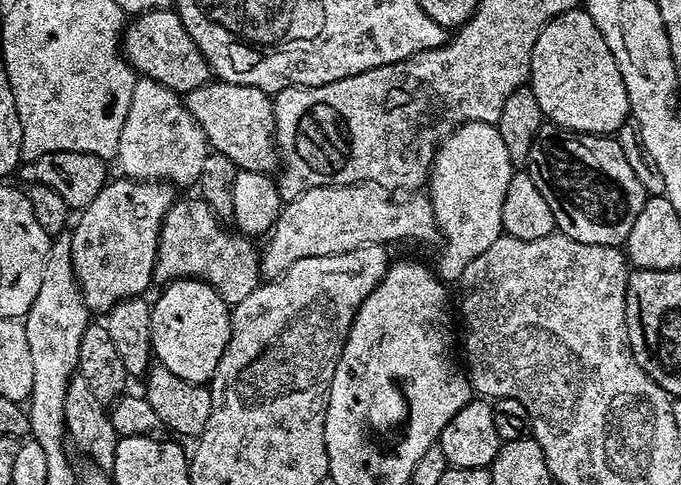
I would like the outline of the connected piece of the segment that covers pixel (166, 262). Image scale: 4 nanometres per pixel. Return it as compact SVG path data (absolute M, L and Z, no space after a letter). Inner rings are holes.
M177 199L160 227L153 281L167 286L173 280L200 280L211 286L229 306L254 294L262 282L258 275L261 249L255 248L252 245L255 243L243 234L231 236L220 224L223 224L221 217L212 213L204 200Z

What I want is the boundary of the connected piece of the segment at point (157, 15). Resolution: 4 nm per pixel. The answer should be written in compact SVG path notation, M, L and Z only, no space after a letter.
M156 8L152 12L139 13L133 20L136 21L133 24L131 21L122 33L122 55L133 72L177 94L198 90L198 86L213 79L214 73L206 58L198 46L194 46L190 34L186 34L186 28L182 26L180 15L175 10Z

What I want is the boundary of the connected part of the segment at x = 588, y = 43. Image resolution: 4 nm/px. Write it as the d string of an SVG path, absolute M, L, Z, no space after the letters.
M583 10L558 14L540 31L538 42L534 42L530 87L534 98L538 98L538 106L543 110L545 117L569 132L616 134L630 119L622 70L618 70L618 62L614 62L614 54L610 54L606 38L602 38L598 26L594 26L594 18L590 18L590 14Z

